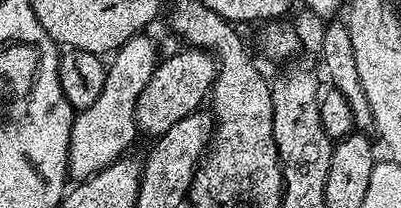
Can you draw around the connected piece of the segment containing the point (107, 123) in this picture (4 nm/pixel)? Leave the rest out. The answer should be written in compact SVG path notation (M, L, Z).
M139 33L118 48L115 63L112 68L106 69L103 91L92 105L75 114L66 162L71 180L88 179L127 154L126 146L136 136L134 114L138 98L140 93L144 93L144 85L148 85L154 68L160 62L160 54L154 48L153 41L146 37Z

